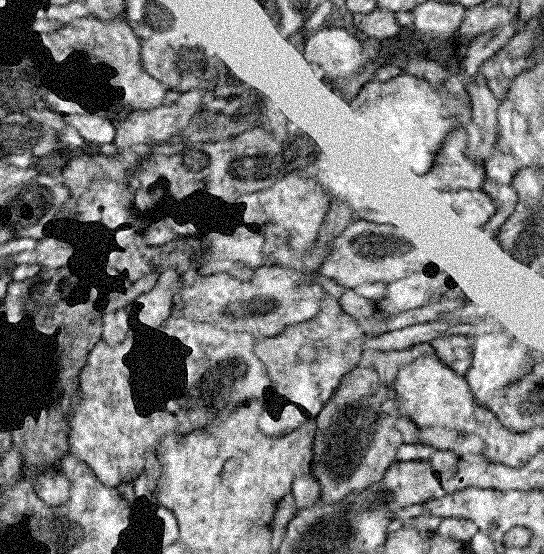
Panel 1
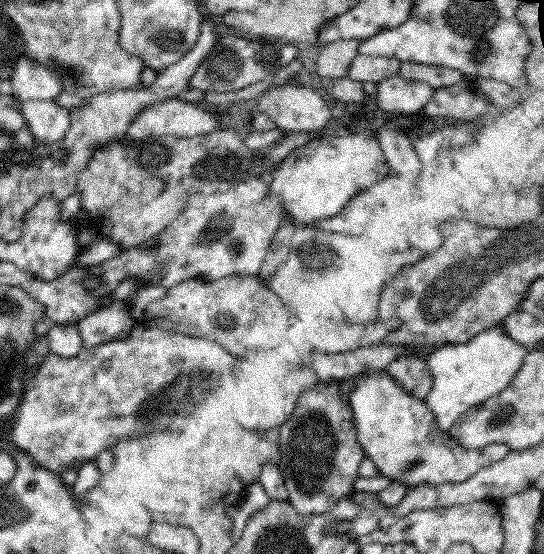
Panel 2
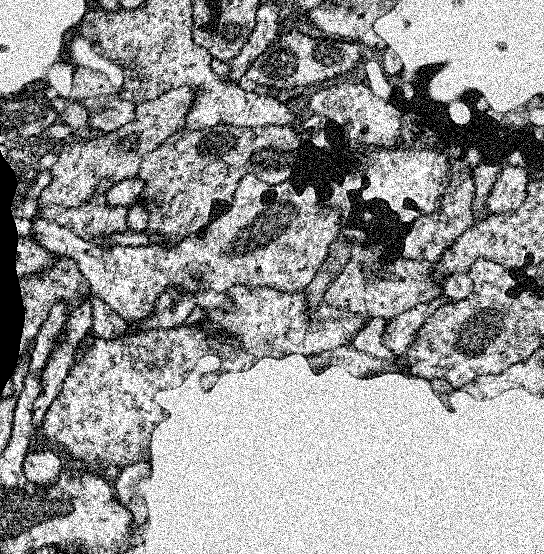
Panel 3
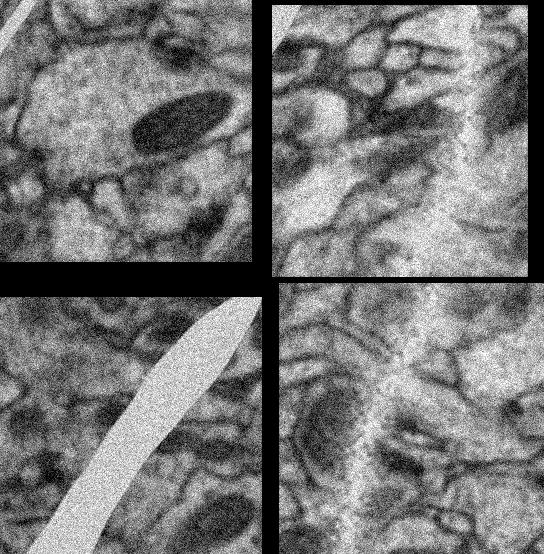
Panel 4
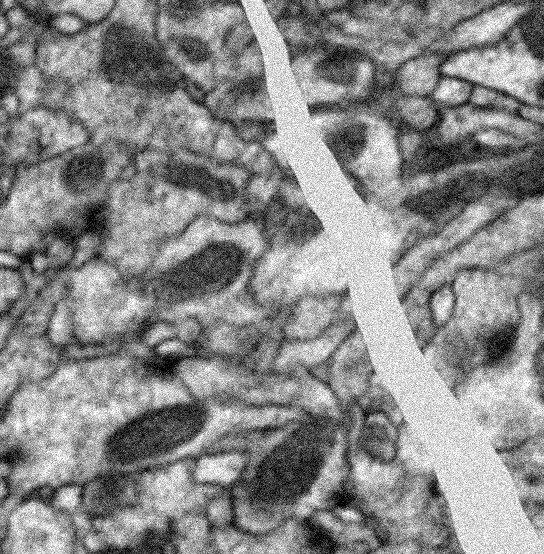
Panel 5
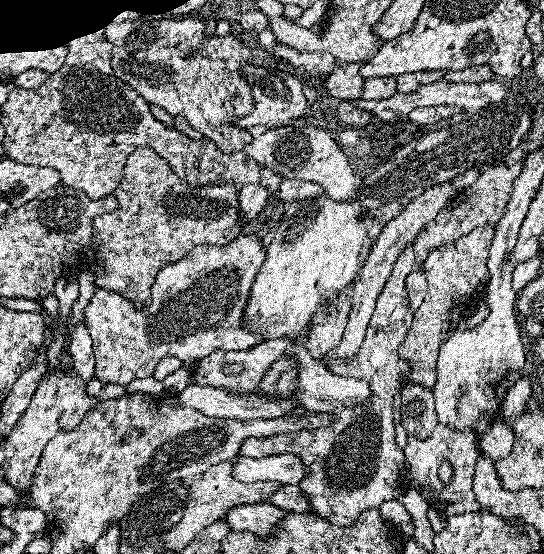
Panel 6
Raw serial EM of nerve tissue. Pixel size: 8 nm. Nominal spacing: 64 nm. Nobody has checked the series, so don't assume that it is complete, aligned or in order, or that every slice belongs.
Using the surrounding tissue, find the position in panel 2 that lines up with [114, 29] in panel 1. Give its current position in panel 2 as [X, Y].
[97, 3]

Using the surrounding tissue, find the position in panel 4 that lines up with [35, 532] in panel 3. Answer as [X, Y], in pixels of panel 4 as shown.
[24, 254]

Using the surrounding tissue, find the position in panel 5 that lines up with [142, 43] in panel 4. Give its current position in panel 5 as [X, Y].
[137, 352]

